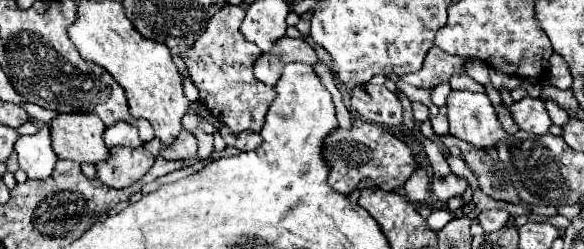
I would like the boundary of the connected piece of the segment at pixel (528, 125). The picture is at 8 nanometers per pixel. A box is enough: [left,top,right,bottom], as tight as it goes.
[506,97,552,135]

